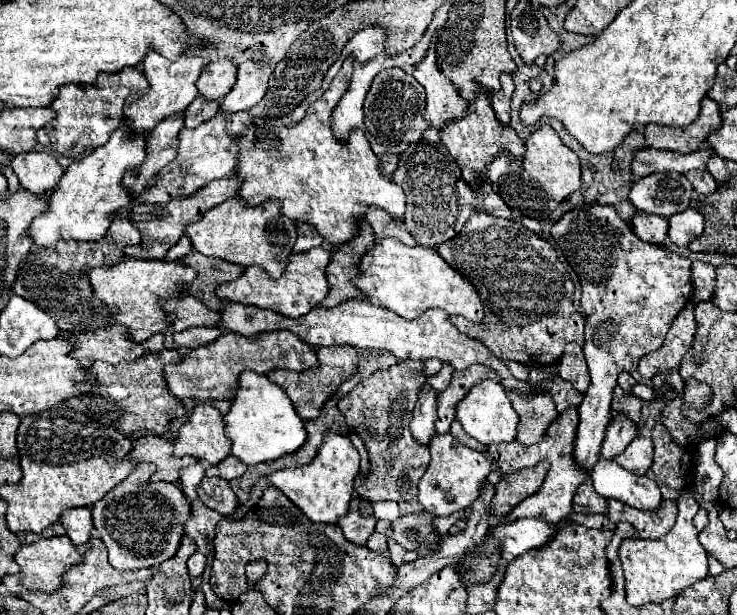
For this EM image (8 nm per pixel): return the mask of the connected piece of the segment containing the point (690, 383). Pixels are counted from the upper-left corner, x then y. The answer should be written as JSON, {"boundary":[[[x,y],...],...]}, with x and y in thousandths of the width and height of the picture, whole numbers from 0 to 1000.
{"boundary":[[[940,615],[929,618],[929,637],[927,637],[927,657],[932,660],[943,660],[943,663],[954,663],[965,647],[965,634],[959,624],[951,624]]]}

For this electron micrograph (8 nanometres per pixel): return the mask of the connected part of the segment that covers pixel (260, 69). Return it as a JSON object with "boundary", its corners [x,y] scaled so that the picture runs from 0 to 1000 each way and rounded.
{"boundary":[[[332,98],[324,107],[324,120],[316,146],[297,169],[297,182],[313,185],[313,182],[338,179],[341,172],[346,172],[360,156],[368,120],[370,120],[370,111],[365,104],[360,101],[349,104],[343,98]]]}

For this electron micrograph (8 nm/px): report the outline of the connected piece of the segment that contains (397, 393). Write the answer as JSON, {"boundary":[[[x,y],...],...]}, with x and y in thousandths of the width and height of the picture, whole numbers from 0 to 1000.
{"boundary":[[[541,585],[528,602],[517,602],[490,618],[471,644],[460,650],[460,667],[471,680],[471,693],[484,706],[503,741],[503,771],[482,780],[484,803],[512,813],[558,816],[566,807],[566,787],[582,758],[582,732],[563,719],[555,702],[555,686],[566,654],[571,624],[577,624],[571,585]]]}

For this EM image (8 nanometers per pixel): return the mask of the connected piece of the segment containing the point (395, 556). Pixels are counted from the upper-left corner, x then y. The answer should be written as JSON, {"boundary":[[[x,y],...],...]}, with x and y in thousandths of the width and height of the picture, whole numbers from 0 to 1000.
{"boundary":[[[525,878],[525,894],[528,894],[528,904],[531,904],[531,914],[539,917],[539,920],[544,920],[550,914],[560,914],[566,907],[563,898],[555,898],[555,894],[544,891],[536,878]]]}

